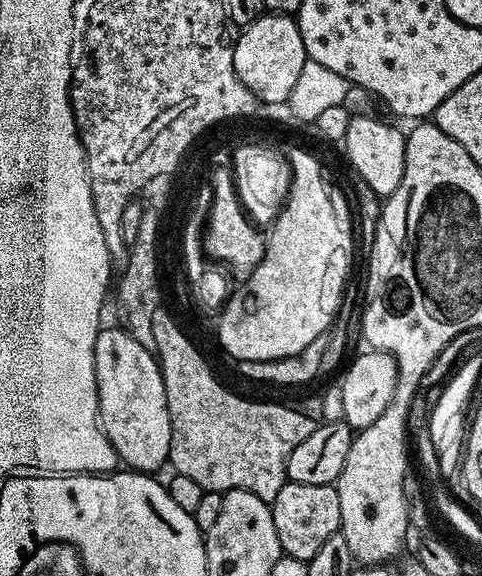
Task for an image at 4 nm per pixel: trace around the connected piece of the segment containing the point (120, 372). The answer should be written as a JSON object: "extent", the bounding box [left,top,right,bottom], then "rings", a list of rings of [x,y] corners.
{"extent":[94,328,172,475],"rings":[[[123,328],[101,329],[100,337],[94,343],[94,375],[100,412],[99,423],[104,428],[108,442],[114,447],[117,458],[129,470],[151,475],[159,474],[159,469],[168,465],[172,424],[166,403],[166,387],[155,356],[129,337]]]}

